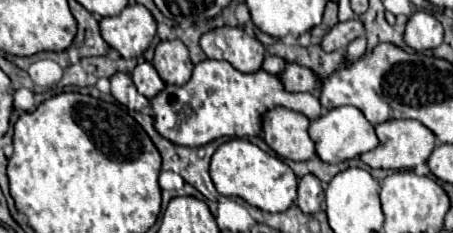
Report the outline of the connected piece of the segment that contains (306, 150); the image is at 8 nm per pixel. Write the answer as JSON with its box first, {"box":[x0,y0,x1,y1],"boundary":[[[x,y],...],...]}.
{"box":[263,108,315,160],"boundary":[[[273,108],[263,116],[263,140],[287,160],[311,160],[315,156],[307,128],[309,118],[287,108]]]}

